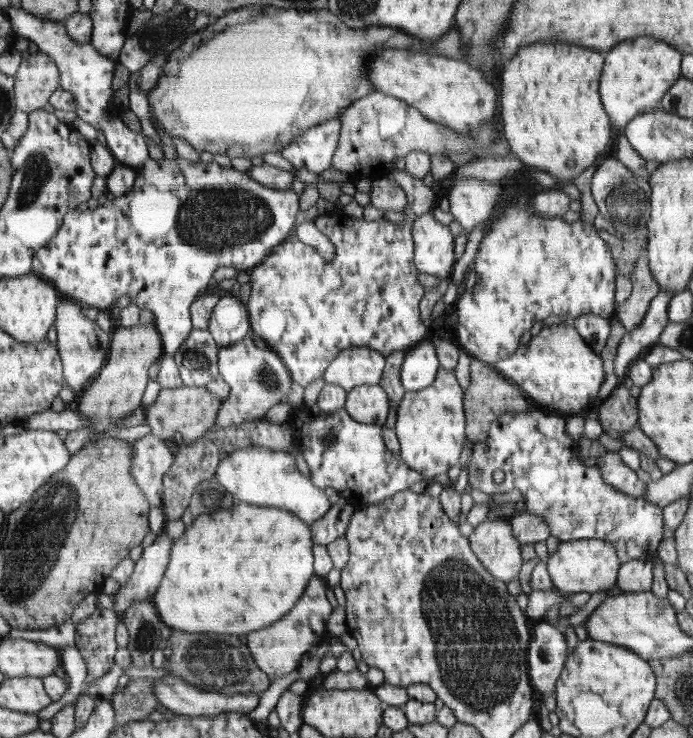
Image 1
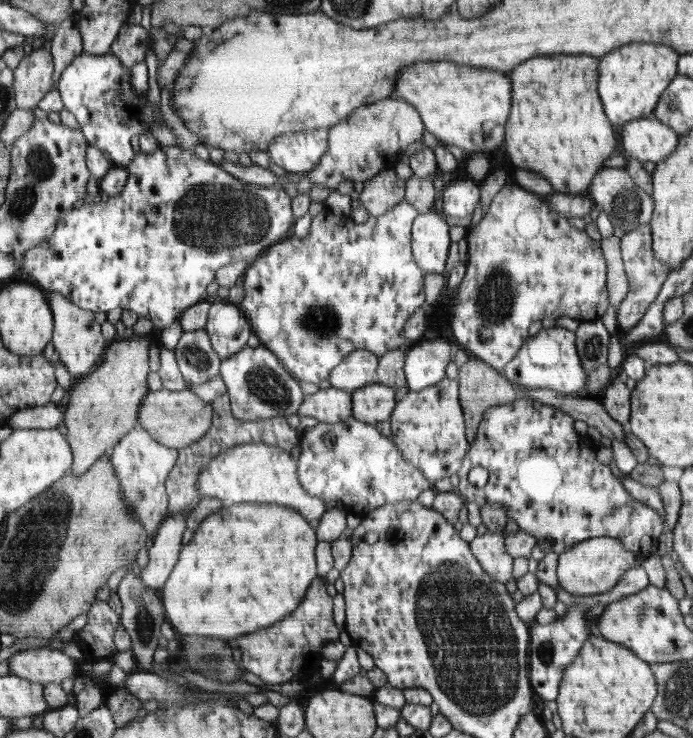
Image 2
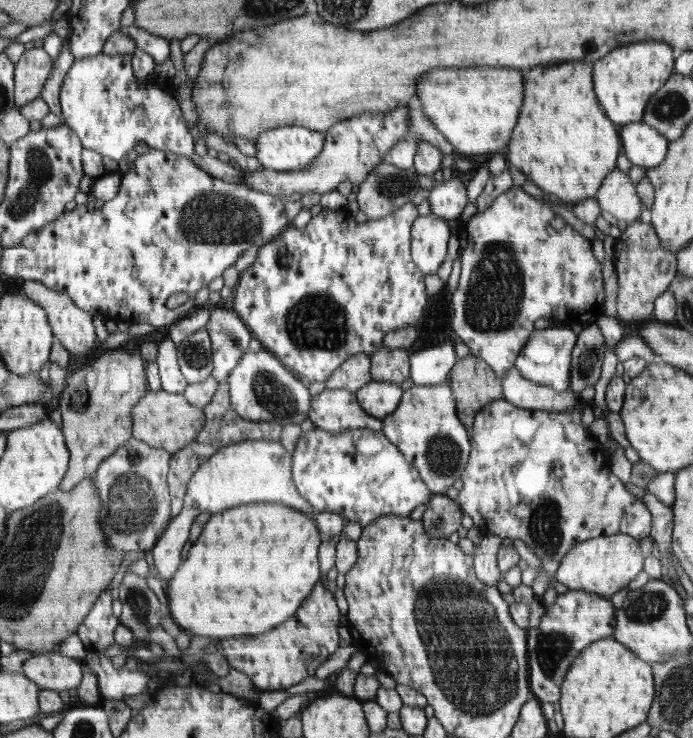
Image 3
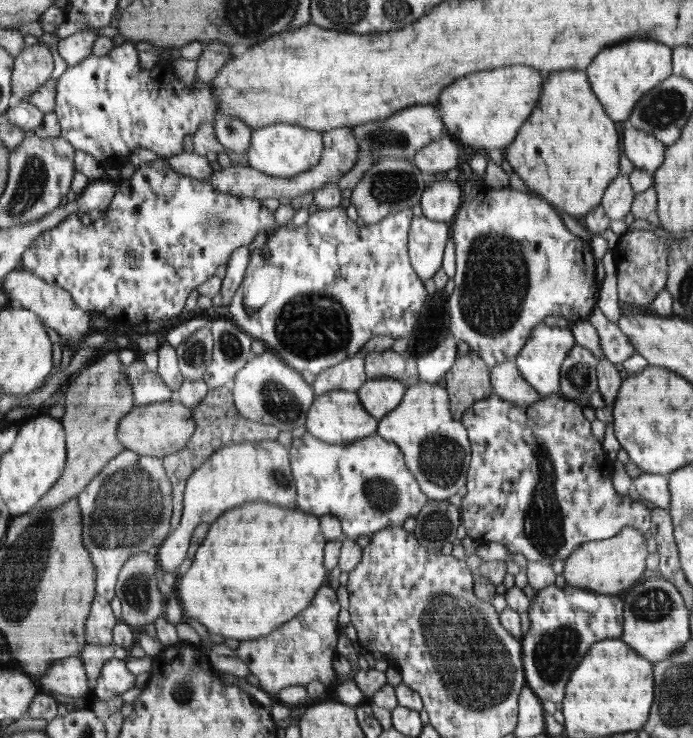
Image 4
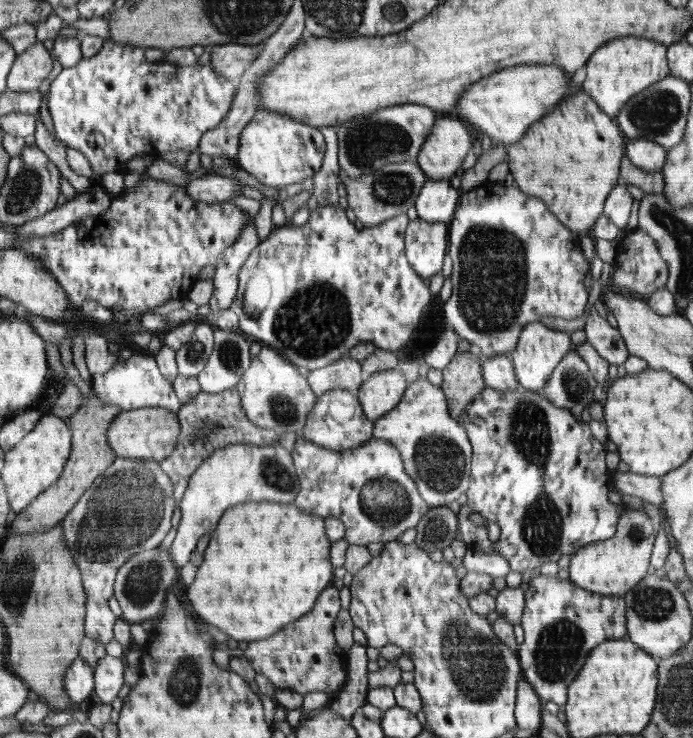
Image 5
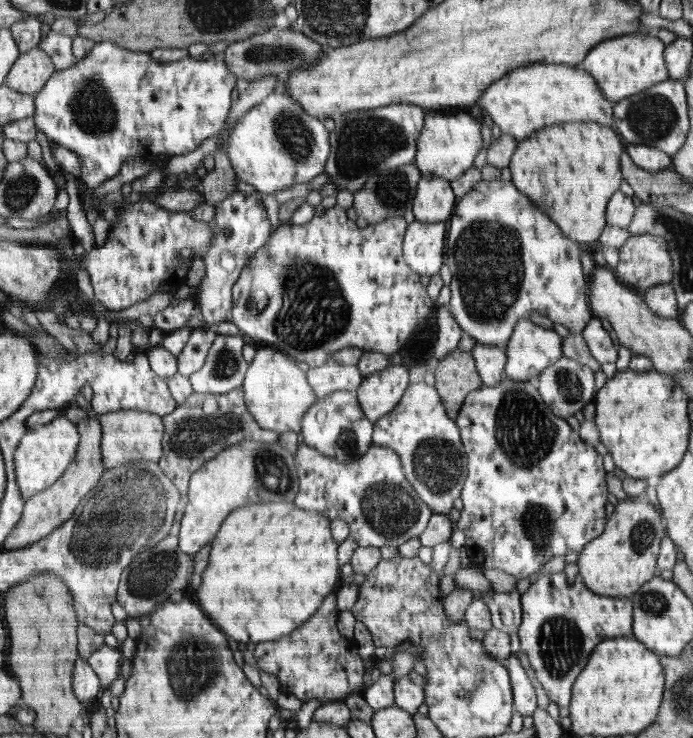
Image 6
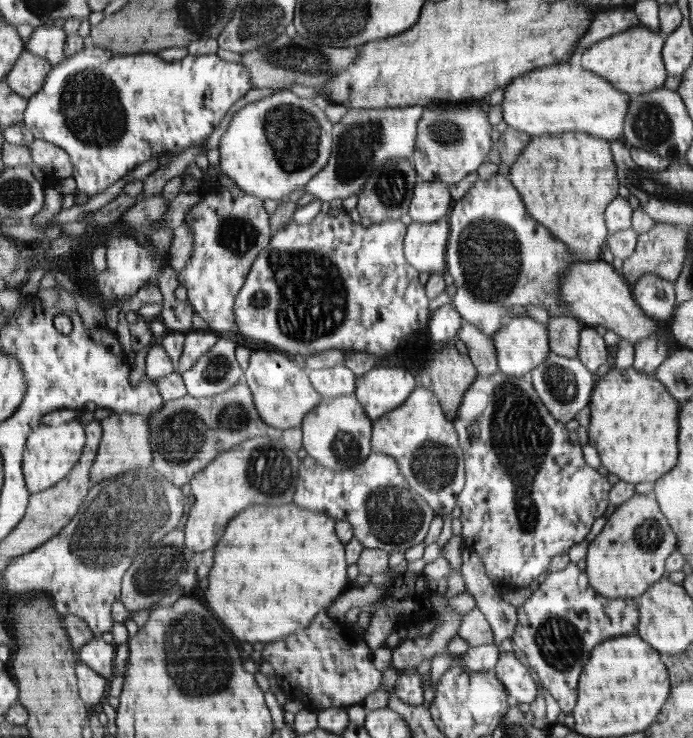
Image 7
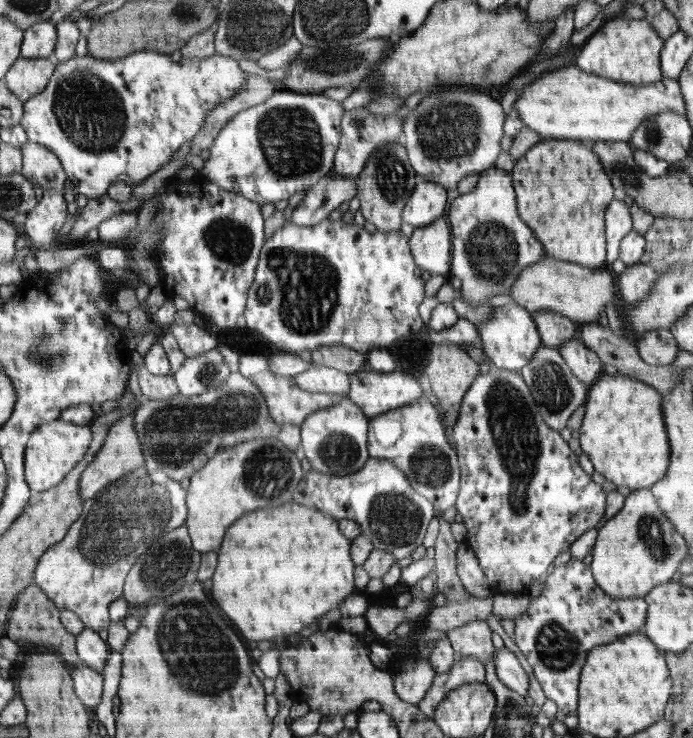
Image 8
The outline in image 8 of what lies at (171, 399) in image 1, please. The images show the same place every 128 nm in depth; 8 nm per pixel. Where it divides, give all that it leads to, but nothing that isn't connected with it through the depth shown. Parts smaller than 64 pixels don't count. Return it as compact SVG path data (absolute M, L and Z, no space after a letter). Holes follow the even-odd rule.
M126 410L126 414L114 421L114 426L110 428L105 444L102 445L100 452L98 452L92 464L81 474L80 494L82 502L86 502L86 499L97 496L112 481L127 476L130 472L144 467L145 464L146 460L142 453L140 438L138 438L137 430L134 429L134 412L130 413Z

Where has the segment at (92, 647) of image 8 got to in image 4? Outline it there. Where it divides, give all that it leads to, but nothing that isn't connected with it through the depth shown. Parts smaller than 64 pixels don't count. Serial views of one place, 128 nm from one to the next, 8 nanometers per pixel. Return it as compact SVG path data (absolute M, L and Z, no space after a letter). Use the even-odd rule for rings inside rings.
M112 658L104 664L95 681L96 684L92 686L93 698L108 701L134 688L136 675L126 668L125 661Z

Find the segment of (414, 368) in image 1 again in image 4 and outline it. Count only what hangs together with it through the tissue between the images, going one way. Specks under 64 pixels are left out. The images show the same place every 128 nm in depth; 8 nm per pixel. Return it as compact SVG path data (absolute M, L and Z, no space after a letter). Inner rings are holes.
M451 334L429 353L417 357L418 376L420 381L436 383L446 376L446 372L456 362L457 341Z

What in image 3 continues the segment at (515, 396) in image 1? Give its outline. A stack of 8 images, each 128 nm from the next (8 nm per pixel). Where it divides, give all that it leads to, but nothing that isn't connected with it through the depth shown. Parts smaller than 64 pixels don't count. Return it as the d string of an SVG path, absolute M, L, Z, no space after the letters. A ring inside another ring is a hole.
M472 354L457 359L449 374L450 387L457 401L458 418L472 430L474 418L492 401L502 400L502 380L496 378L493 367Z

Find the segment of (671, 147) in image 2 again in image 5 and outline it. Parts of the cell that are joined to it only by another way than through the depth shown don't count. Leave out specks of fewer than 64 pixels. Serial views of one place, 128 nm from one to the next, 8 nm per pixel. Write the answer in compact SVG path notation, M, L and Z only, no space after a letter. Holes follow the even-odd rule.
M626 139L625 155L638 169L651 173L664 167L667 150L650 140Z

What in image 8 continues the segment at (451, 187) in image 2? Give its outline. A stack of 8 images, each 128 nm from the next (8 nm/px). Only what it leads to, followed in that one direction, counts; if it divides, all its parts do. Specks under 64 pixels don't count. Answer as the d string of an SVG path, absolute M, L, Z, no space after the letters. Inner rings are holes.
M419 179L405 206L402 218L413 227L432 224L446 210L446 188L440 183L427 182Z

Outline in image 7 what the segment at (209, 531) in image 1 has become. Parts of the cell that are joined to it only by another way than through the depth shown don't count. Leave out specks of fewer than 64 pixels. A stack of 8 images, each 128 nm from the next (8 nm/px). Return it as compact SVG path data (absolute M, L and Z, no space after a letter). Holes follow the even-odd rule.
M250 506L246 514L238 514L226 526L226 538L214 550L214 566L204 592L206 604L240 642L271 643L306 629L322 610L346 591L346 561L344 543L336 530L336 520L324 512L304 510L305 507Z

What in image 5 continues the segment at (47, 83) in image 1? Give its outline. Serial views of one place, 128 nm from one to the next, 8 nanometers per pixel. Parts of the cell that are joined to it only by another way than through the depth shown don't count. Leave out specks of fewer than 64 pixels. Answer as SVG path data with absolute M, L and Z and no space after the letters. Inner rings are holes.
M32 43L26 51L18 55L13 72L8 76L8 90L14 92L36 91L42 80L48 78L52 70L52 56L43 43Z

